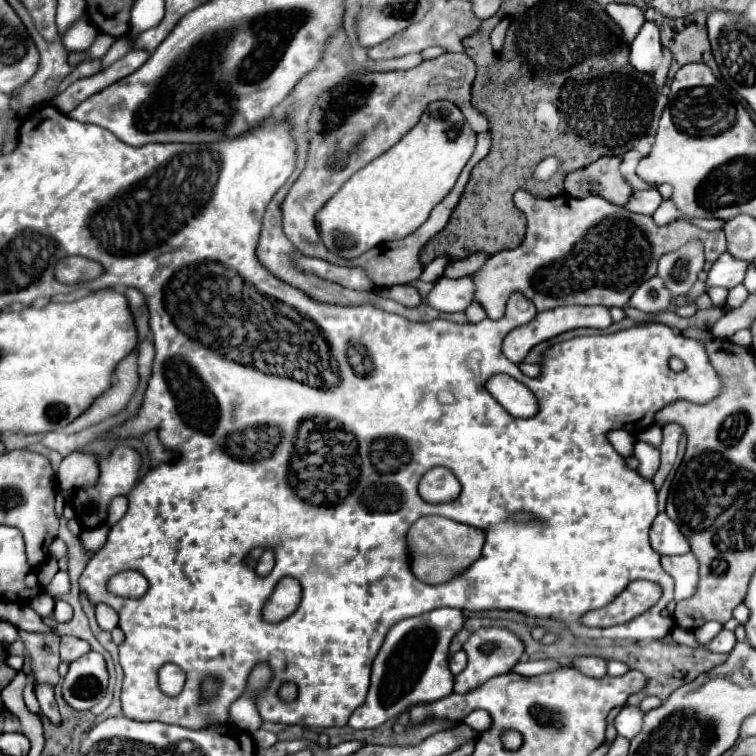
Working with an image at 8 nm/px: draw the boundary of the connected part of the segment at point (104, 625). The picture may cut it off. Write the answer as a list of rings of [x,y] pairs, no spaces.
[[[97,605],[95,615],[97,615],[97,623],[103,631],[113,631],[117,627],[117,613],[113,609],[109,609],[107,605]]]

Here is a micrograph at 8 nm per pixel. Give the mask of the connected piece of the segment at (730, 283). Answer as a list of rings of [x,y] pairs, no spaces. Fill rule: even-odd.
[[[723,253],[711,267],[707,287],[725,287],[733,289],[735,285],[743,283],[745,271],[749,267],[749,261],[735,259],[731,253]]]

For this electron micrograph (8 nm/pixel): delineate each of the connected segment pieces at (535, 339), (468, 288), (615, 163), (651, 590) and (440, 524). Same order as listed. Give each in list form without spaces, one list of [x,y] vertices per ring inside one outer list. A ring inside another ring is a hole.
[[[559,307],[559,309],[551,309],[551,311],[543,311],[543,313],[537,313],[537,317],[525,325],[525,327],[519,327],[515,331],[511,331],[505,341],[503,341],[503,353],[509,361],[513,363],[521,363],[525,359],[525,355],[531,351],[531,347],[543,343],[543,341],[549,341],[565,331],[571,331],[571,329],[579,329],[579,327],[593,327],[593,329],[607,329],[611,325],[611,315],[609,315],[609,309],[607,307]]]
[[[471,275],[459,279],[441,277],[435,289],[429,293],[427,303],[439,311],[453,313],[465,311],[473,303],[473,299],[475,299],[475,281]]]
[[[603,157],[585,169],[569,173],[565,179],[565,191],[571,197],[587,197],[589,193],[603,195],[611,203],[627,205],[633,195],[633,187],[619,171],[619,157]]]
[[[634,581],[607,607],[583,615],[583,623],[591,627],[611,627],[626,623],[655,605],[661,595],[662,590],[658,584]]]
[[[421,517],[407,531],[407,547],[411,555],[411,571],[423,583],[445,583],[461,575],[481,555],[481,543],[485,541],[483,531],[445,517]]]

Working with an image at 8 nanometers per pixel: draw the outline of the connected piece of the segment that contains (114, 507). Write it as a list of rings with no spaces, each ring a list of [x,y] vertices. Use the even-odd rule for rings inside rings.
[[[113,499],[109,509],[109,525],[115,525],[125,515],[125,509],[127,509],[127,499]]]

